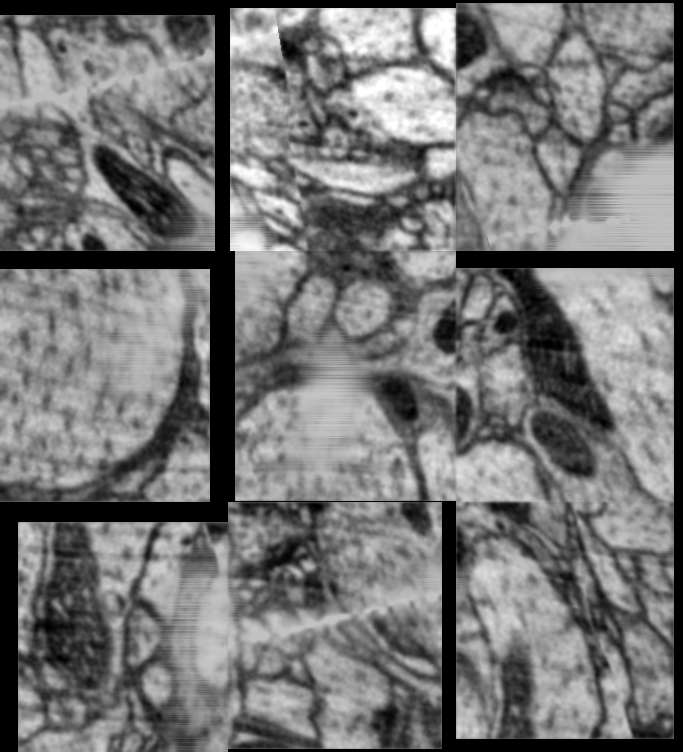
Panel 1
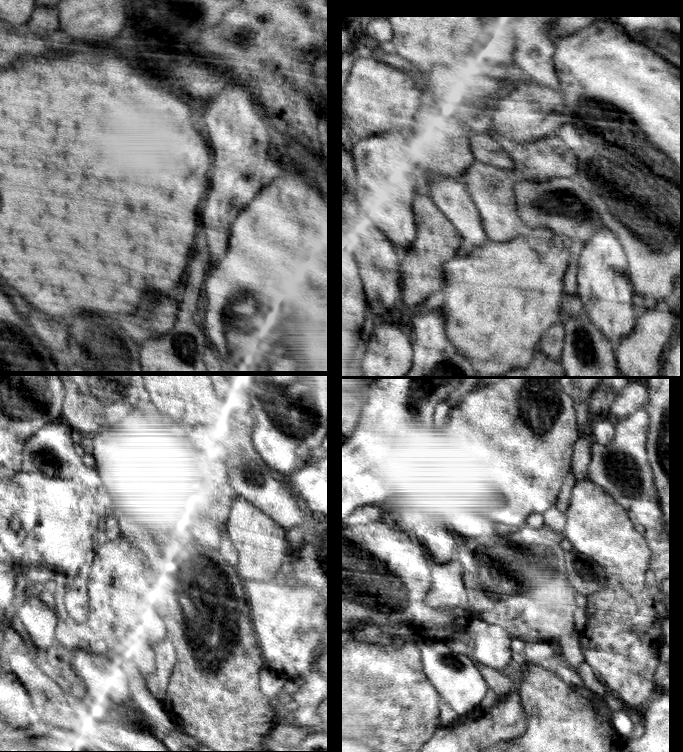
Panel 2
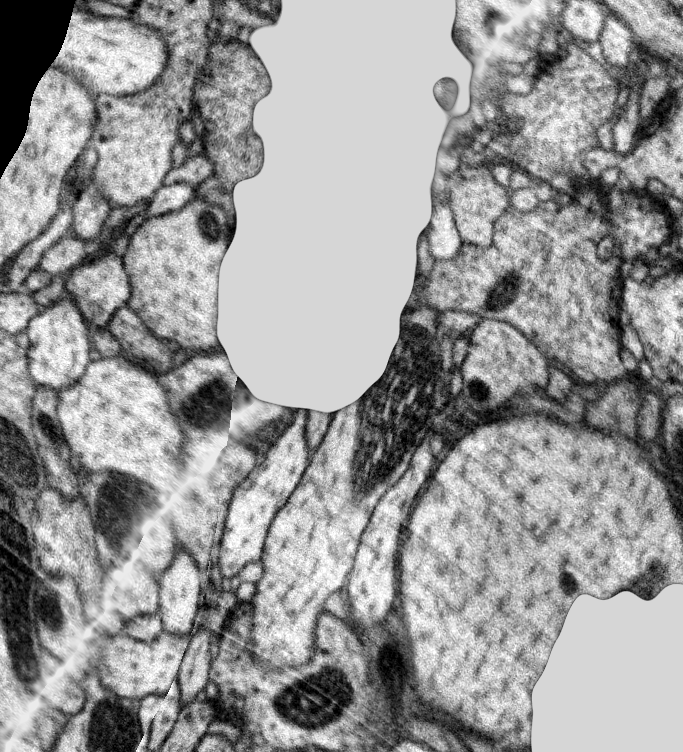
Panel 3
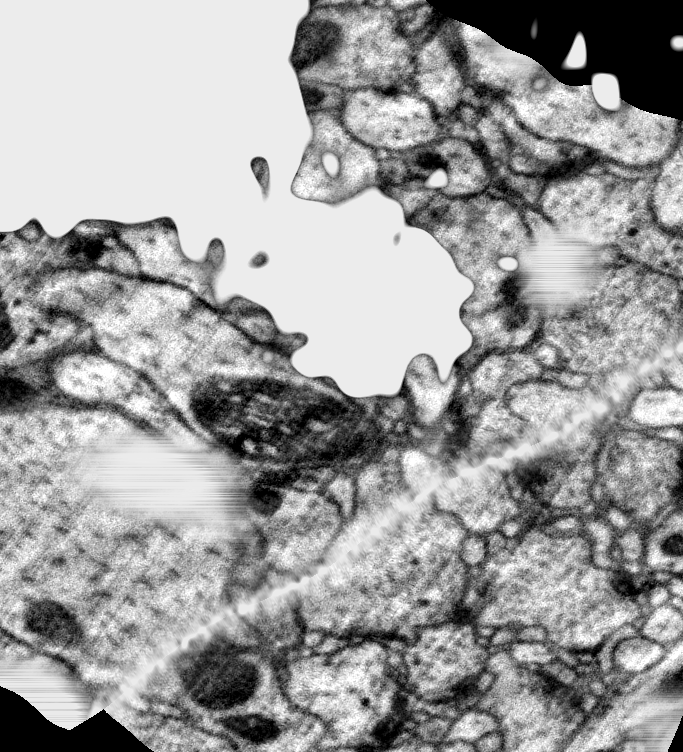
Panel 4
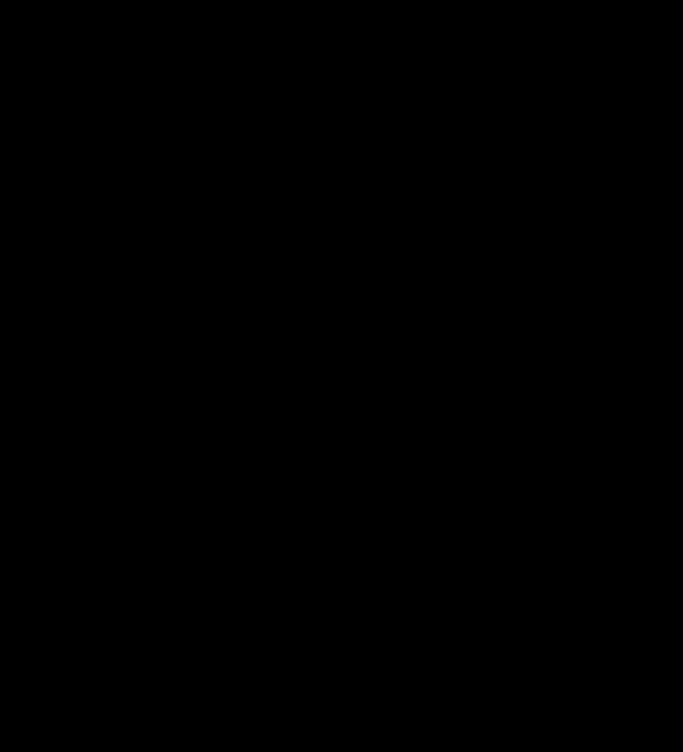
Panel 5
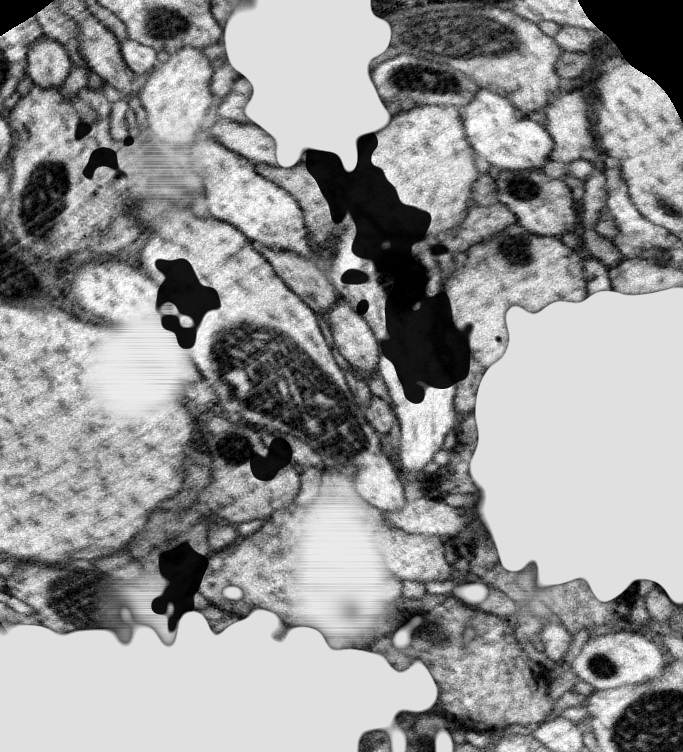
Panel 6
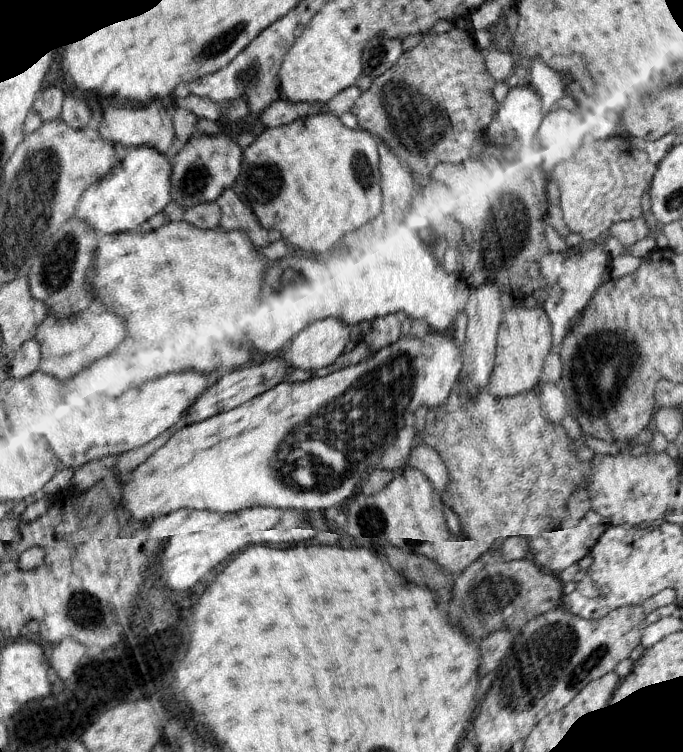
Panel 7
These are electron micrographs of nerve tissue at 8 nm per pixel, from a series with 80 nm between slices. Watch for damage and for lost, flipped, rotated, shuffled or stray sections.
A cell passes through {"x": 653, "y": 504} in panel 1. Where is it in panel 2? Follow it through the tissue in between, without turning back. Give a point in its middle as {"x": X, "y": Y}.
{"x": 376, "y": 96}

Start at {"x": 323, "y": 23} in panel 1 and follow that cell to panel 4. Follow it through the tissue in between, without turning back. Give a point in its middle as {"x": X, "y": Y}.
{"x": 608, "y": 210}

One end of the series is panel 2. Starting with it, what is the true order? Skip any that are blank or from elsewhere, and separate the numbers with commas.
2, 7, 6, 4, 3, 1

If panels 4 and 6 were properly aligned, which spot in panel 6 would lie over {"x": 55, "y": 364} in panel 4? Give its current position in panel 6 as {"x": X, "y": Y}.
{"x": 86, "y": 283}

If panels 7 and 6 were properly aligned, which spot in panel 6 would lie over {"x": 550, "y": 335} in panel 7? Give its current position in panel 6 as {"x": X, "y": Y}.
{"x": 432, "y": 581}

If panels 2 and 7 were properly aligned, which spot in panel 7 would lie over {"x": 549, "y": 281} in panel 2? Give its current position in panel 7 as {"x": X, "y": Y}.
{"x": 151, "y": 253}

